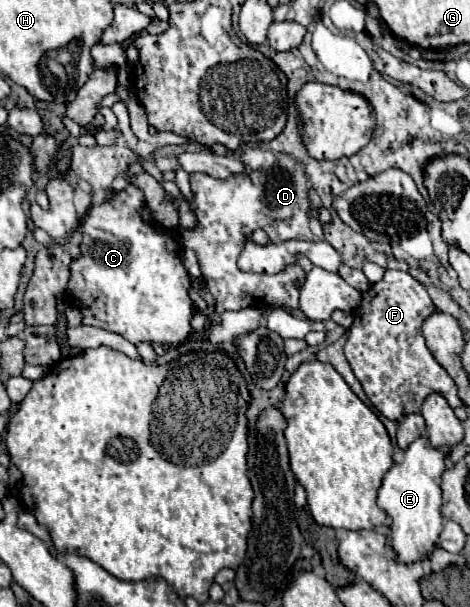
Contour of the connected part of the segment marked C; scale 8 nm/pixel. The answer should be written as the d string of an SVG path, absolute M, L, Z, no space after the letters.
M127 186L113 200L93 204L87 218L81 224L81 256L71 264L69 294L73 304L83 314L83 324L99 326L109 332L117 332L129 342L155 342L155 344L181 344L191 332L191 318L195 314L187 288L191 286L187 270L181 262L181 248L173 240L171 232L159 232L151 222L143 222L139 208L145 204L143 192L135 186Z

